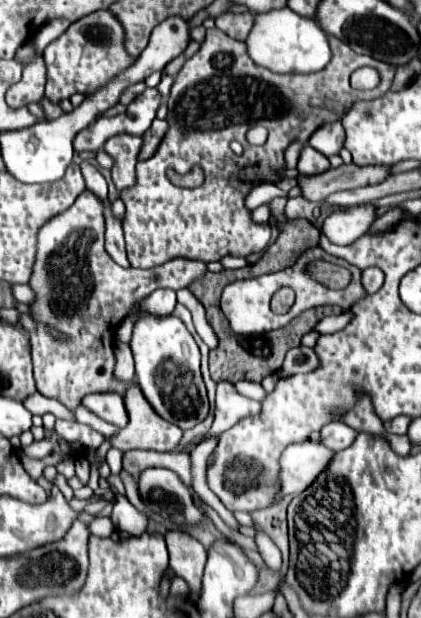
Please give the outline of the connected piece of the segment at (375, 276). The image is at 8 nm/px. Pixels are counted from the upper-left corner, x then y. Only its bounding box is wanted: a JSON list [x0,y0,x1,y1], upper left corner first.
[362,267,384,295]

